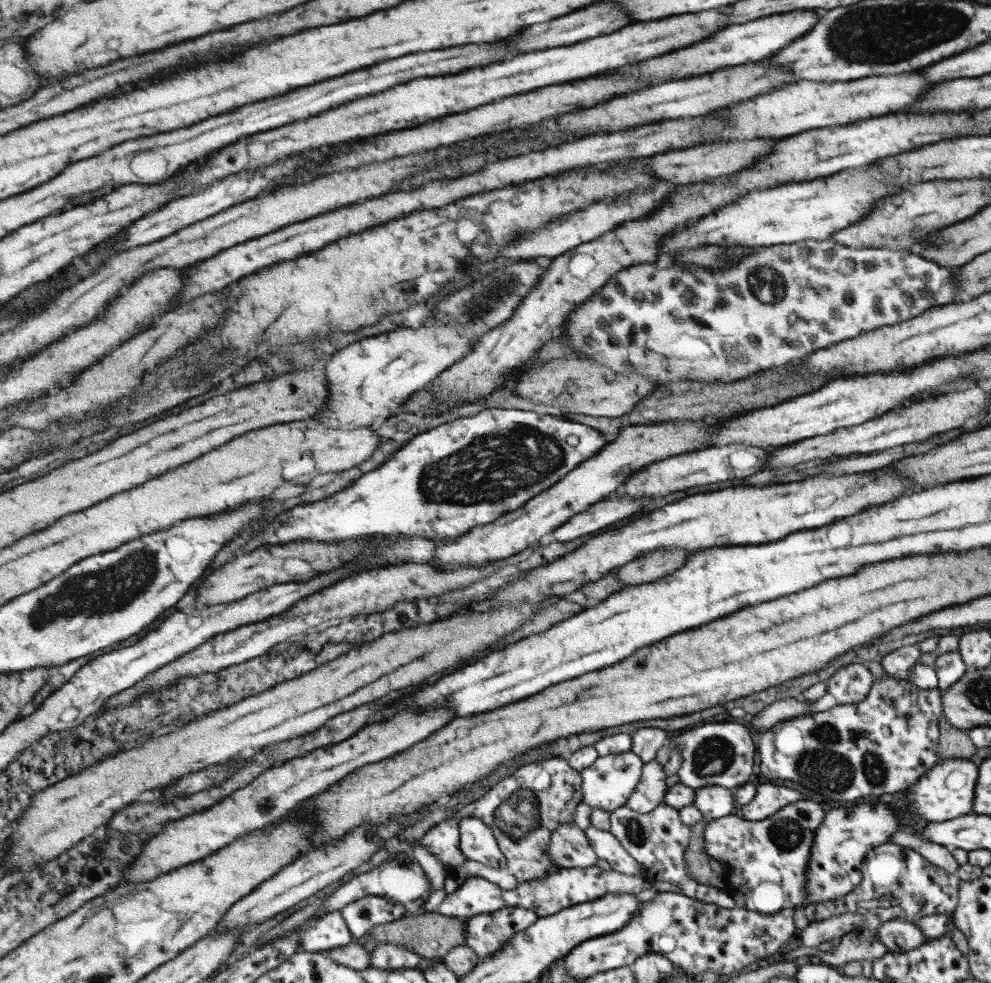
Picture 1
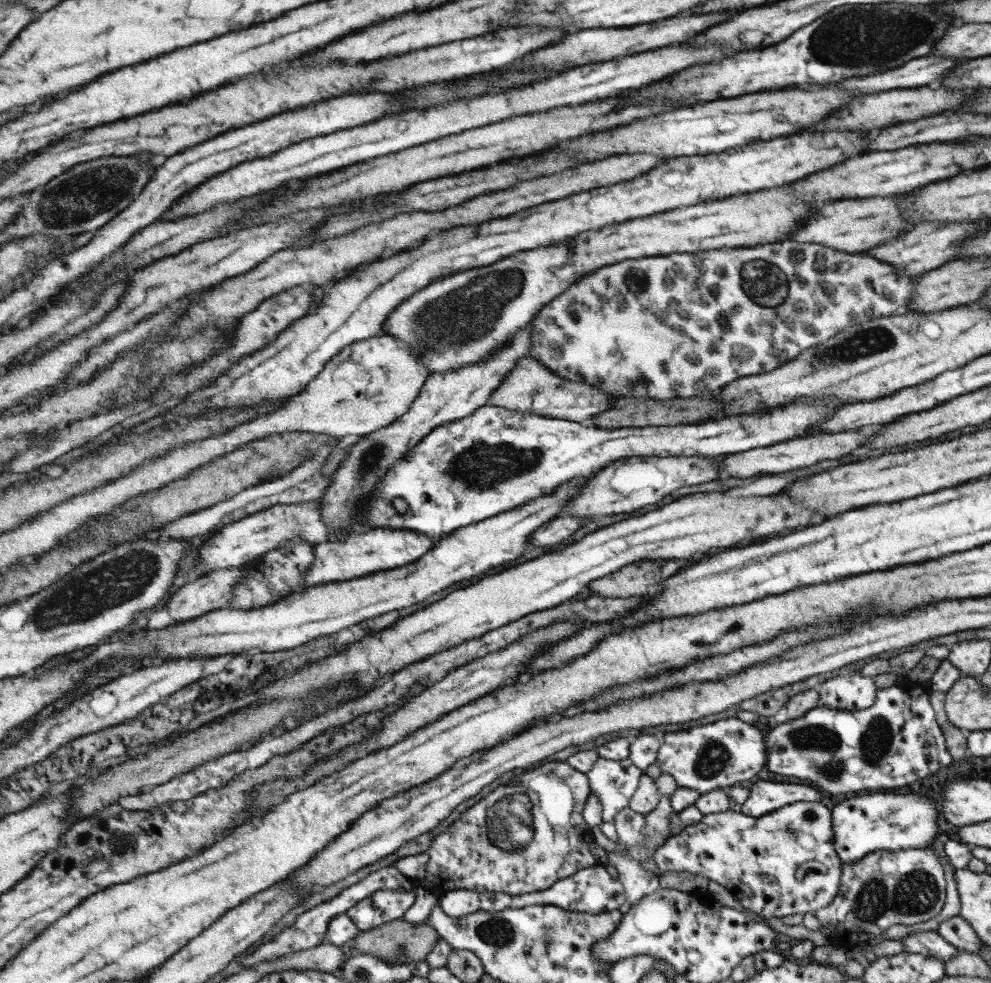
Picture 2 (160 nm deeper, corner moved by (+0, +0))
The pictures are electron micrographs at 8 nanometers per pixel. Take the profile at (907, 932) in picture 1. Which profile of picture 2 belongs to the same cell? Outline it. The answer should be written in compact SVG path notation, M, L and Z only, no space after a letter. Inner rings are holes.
M921 931L911 933L900 939L904 946L904 952L917 953L941 962L949 960L958 950L948 942L945 942L937 931Z

